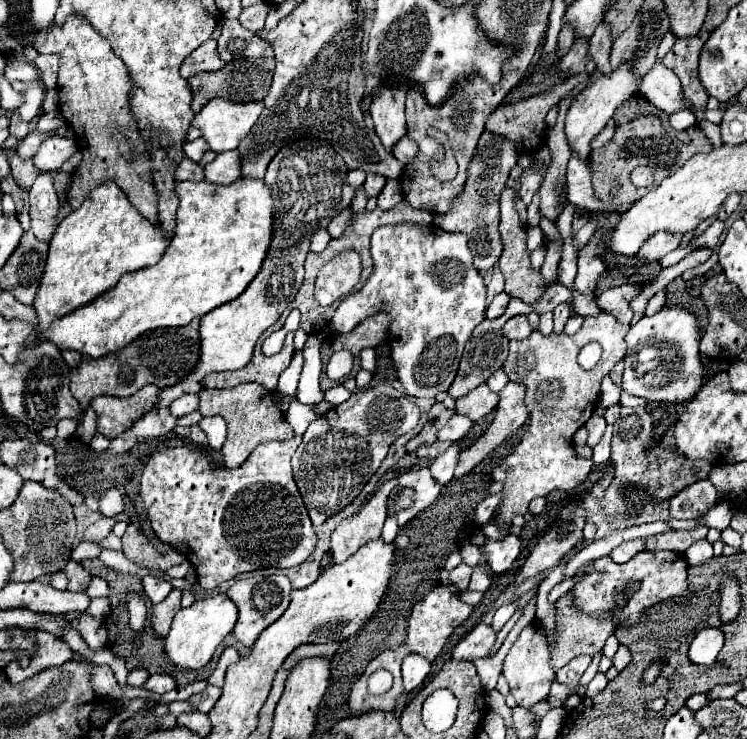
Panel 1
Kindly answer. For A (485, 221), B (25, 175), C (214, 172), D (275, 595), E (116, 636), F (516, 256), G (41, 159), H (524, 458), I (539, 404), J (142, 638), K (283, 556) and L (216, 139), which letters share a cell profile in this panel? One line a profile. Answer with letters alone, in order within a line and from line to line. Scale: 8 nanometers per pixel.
A
B
C
D
E J
F
G
H I
K
L

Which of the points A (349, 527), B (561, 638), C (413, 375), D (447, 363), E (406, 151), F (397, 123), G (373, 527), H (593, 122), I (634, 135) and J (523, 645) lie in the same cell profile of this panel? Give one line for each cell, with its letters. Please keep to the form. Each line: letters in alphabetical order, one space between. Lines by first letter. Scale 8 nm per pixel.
A G
B
C D
E
F
H
I
J

